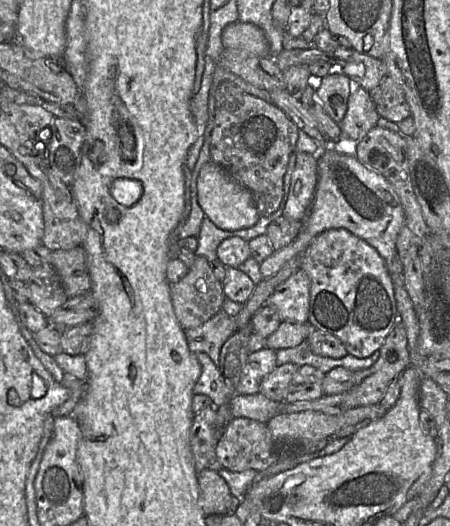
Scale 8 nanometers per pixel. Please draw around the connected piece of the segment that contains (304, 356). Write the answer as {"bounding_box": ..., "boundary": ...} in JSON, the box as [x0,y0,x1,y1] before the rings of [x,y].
{"bounding_box":[276,340,362,374],"boundary":[[[307,340],[294,347],[276,350],[276,357],[278,366],[285,363],[292,363],[297,366],[310,365],[319,369],[325,374],[331,369],[340,366],[350,370],[350,362],[362,360],[352,355],[331,360],[325,359],[311,351]]]}

